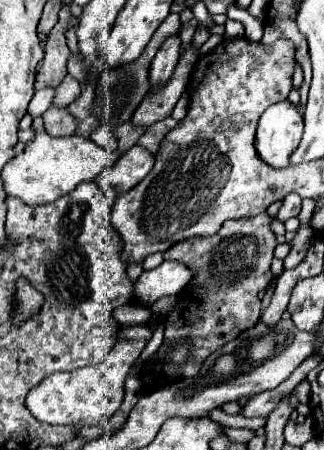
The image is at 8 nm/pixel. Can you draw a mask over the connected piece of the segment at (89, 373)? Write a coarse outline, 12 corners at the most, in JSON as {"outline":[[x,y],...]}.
{"outline":[[119,341],[97,365],[29,391],[51,425],[101,425],[147,341]]}

